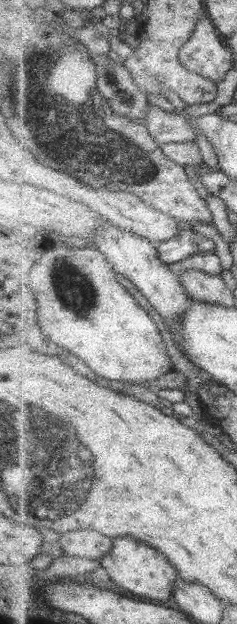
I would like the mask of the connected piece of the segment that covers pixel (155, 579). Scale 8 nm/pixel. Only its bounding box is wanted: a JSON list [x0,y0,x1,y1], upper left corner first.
[100,536,181,602]

